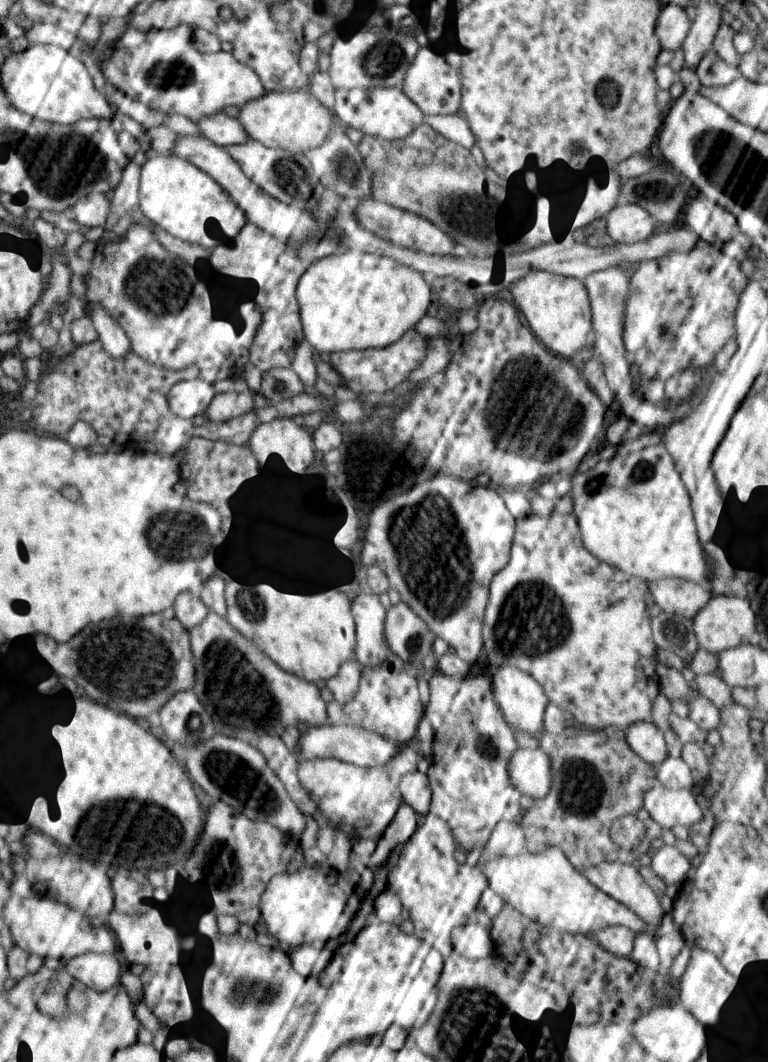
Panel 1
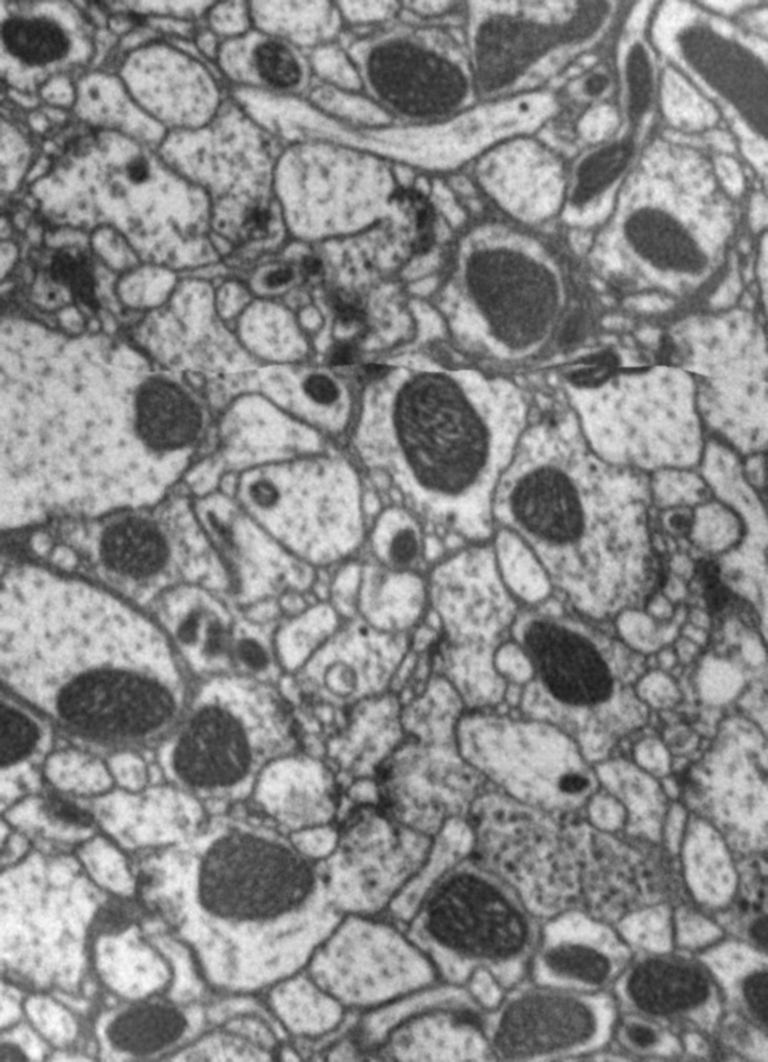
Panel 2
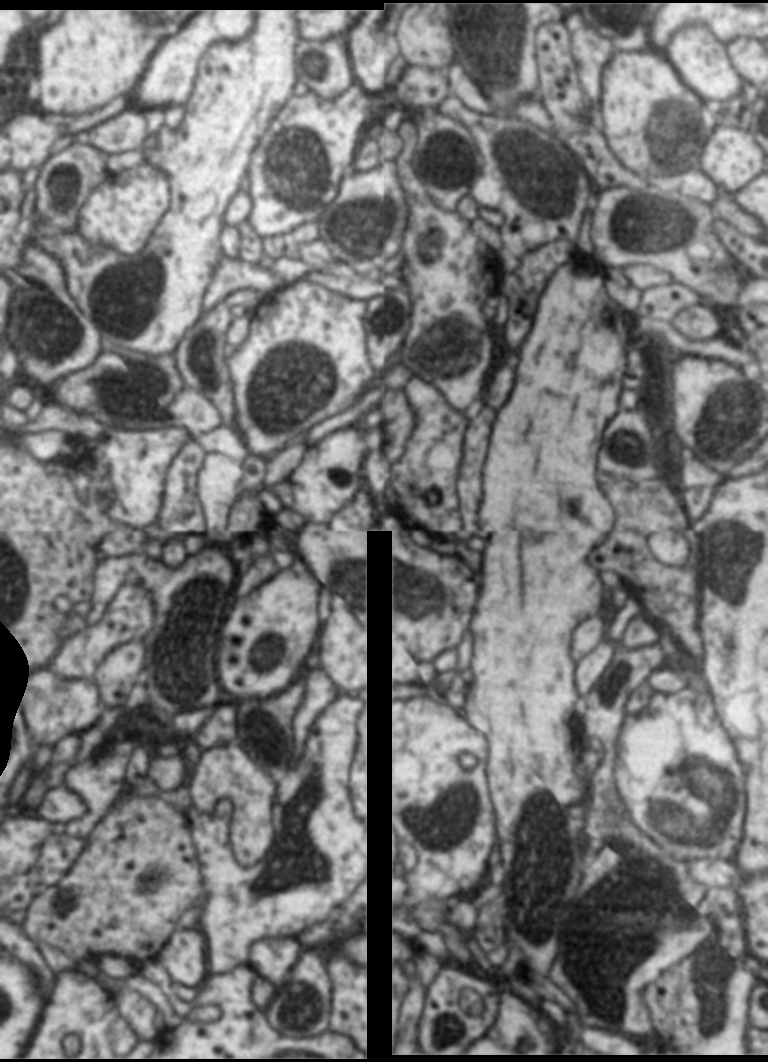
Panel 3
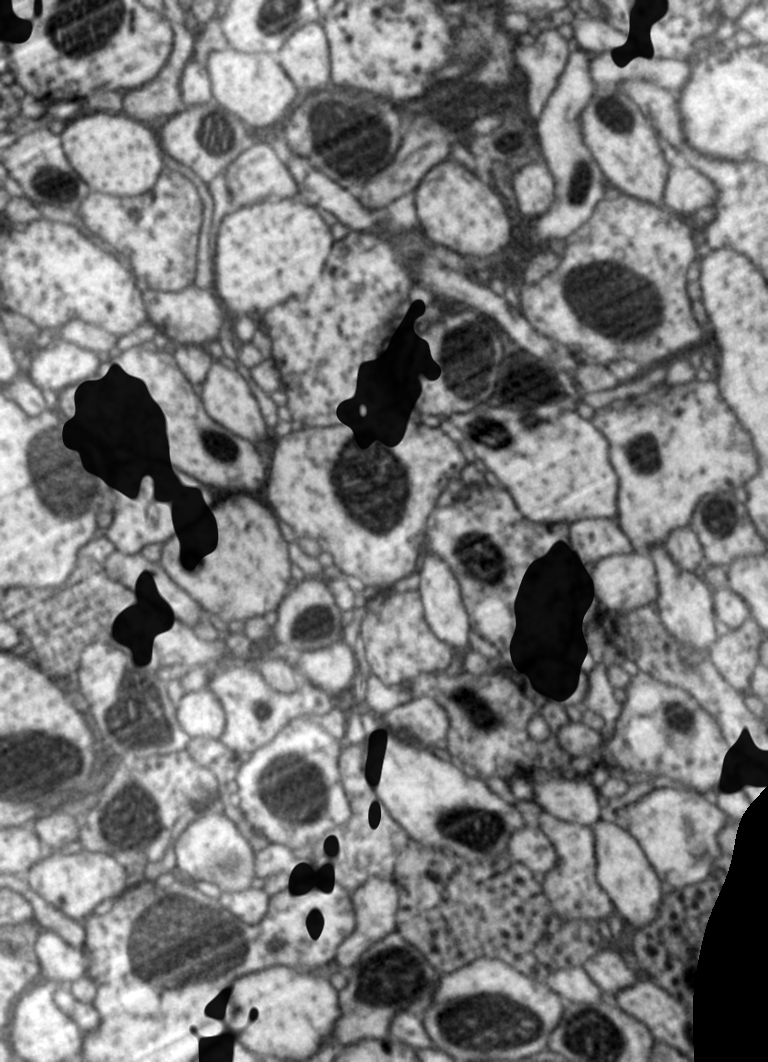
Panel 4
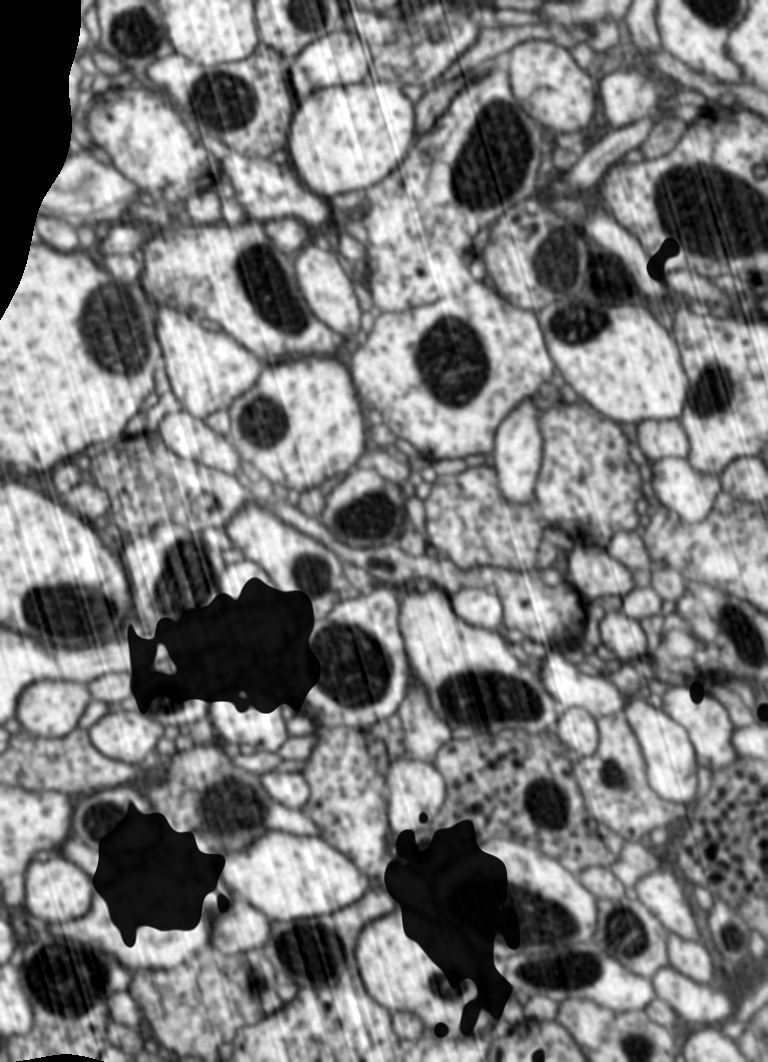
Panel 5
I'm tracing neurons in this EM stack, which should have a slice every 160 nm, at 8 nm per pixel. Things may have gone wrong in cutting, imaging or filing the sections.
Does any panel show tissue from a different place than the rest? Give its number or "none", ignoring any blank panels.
3

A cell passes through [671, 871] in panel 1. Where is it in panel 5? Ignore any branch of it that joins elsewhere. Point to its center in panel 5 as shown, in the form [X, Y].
[570, 688]

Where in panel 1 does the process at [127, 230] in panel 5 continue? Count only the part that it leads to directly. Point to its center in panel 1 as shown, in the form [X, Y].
[189, 399]

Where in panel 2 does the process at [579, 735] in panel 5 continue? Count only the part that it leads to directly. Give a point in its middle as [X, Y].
[604, 811]

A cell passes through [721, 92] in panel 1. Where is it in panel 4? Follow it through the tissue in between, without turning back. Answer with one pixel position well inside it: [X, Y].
[595, 36]

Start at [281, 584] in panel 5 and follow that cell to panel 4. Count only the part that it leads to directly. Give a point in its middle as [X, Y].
[255, 712]

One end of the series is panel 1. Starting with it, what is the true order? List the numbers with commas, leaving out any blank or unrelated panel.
1, 2, 4, 5

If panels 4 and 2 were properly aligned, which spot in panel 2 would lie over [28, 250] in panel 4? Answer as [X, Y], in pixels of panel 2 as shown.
[77, 183]

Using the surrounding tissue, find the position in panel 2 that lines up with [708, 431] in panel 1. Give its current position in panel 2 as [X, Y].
[690, 316]

